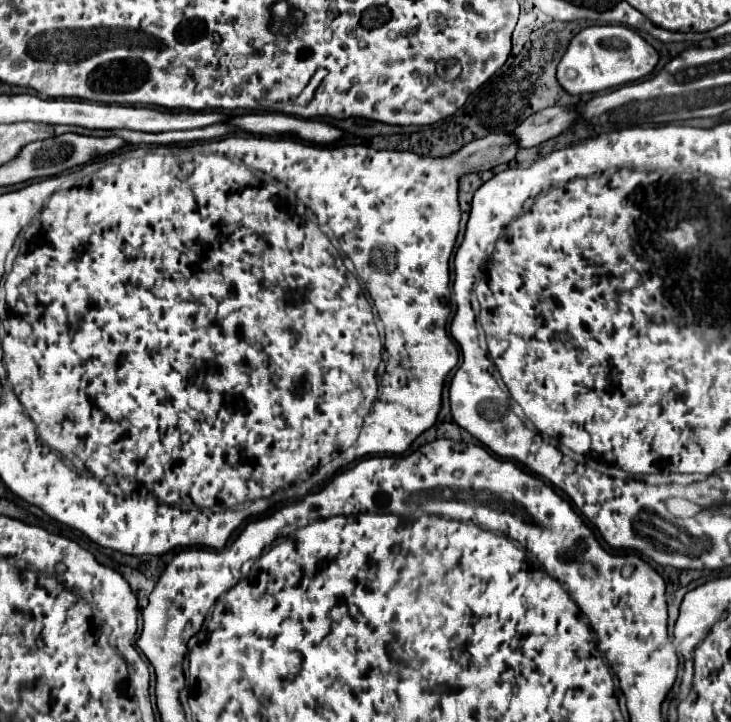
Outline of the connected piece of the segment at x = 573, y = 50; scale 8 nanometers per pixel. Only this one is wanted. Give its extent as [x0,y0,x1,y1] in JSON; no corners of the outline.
[557,25,659,95]

